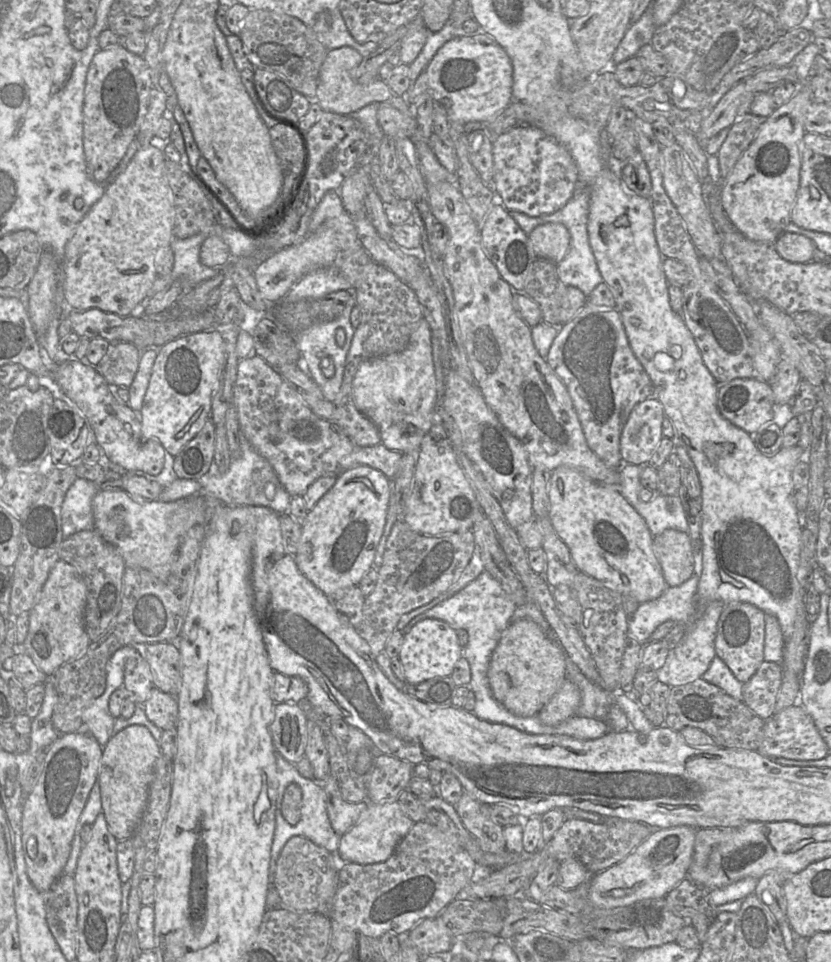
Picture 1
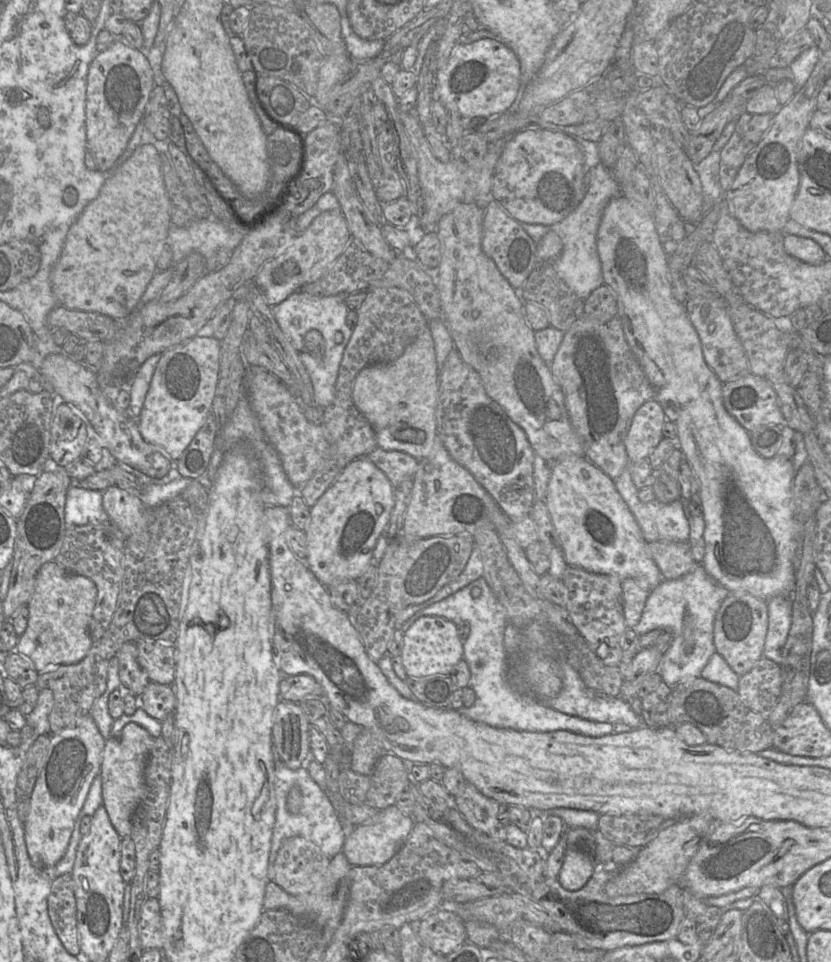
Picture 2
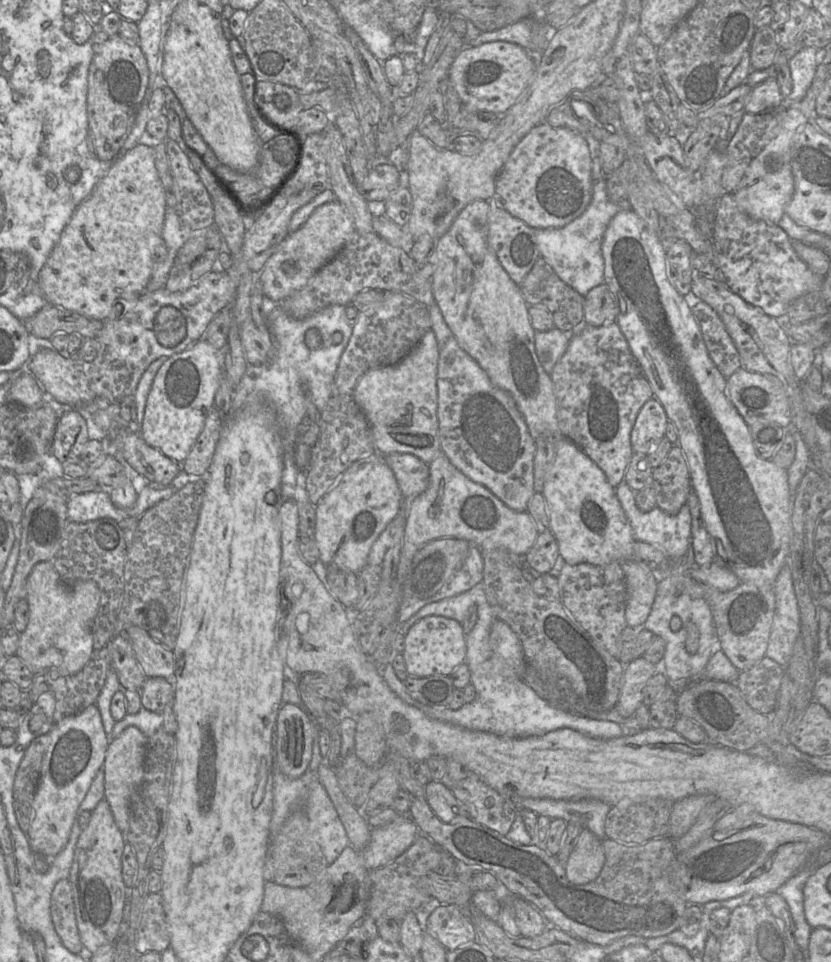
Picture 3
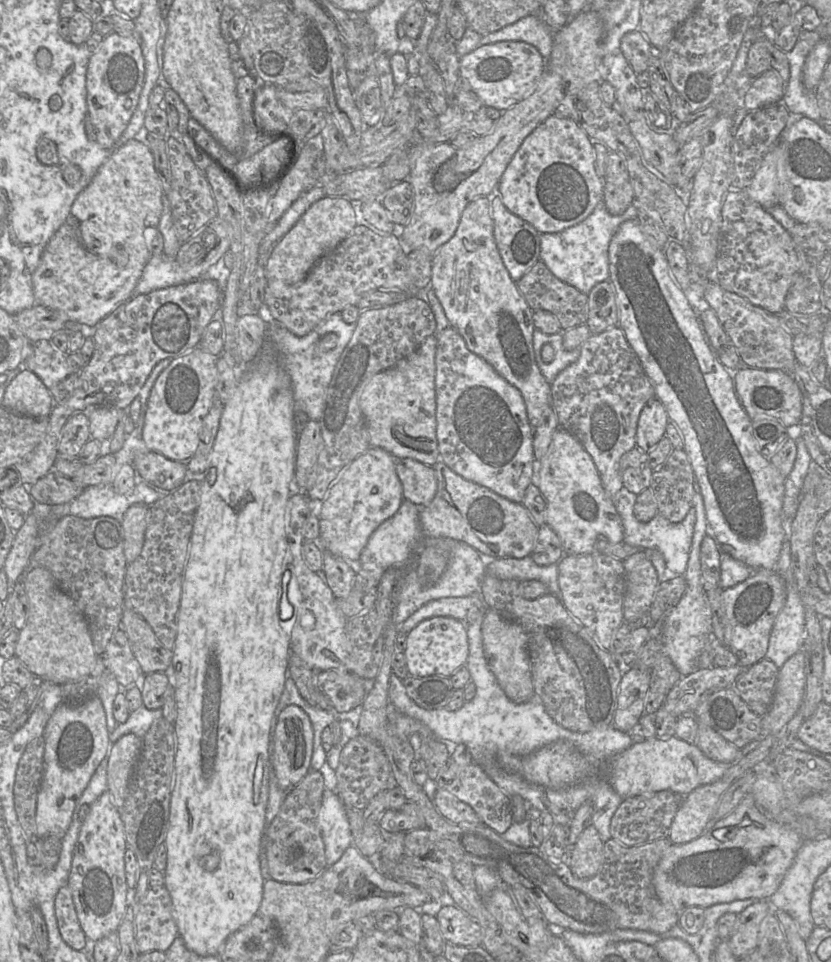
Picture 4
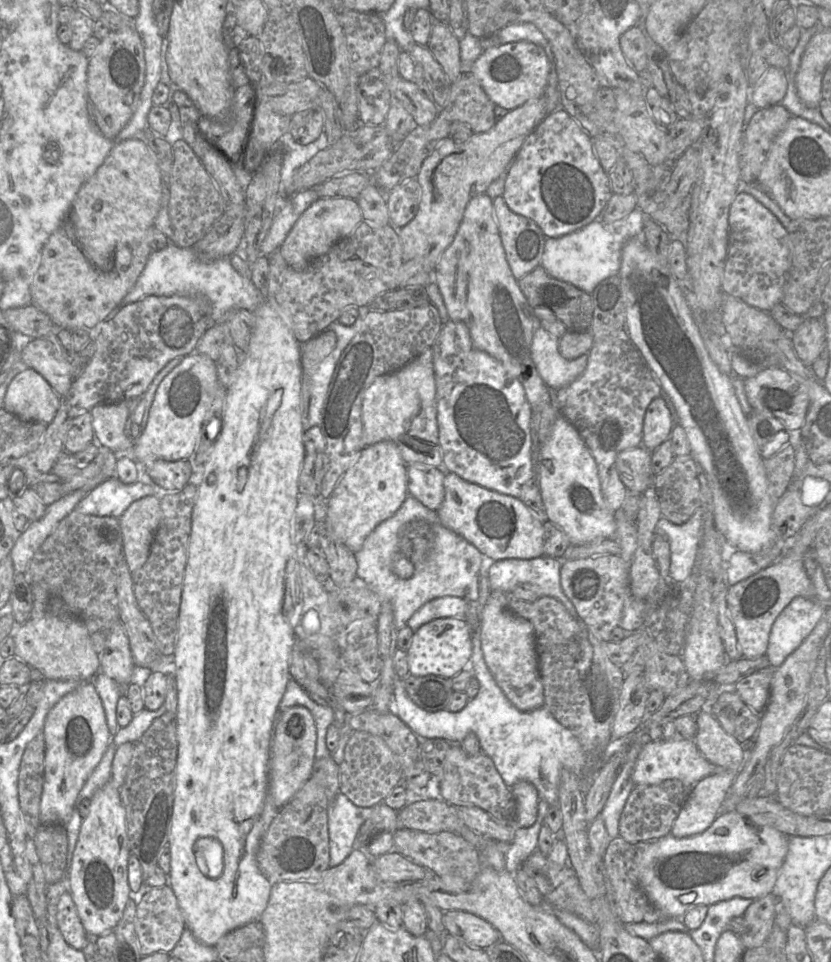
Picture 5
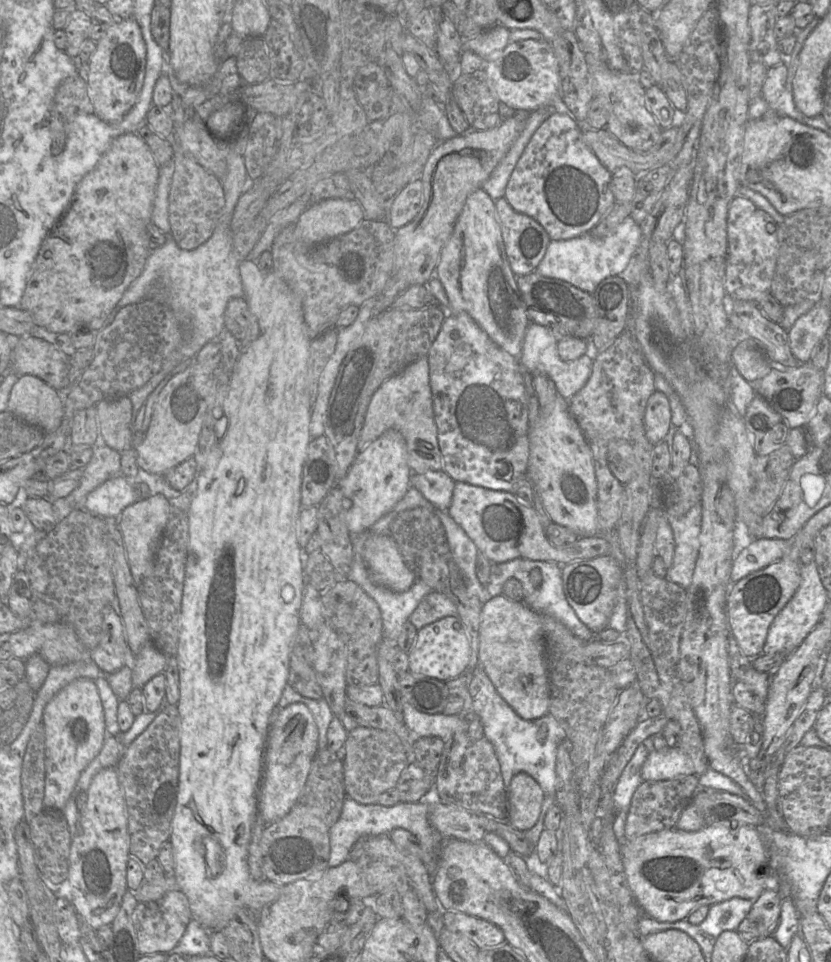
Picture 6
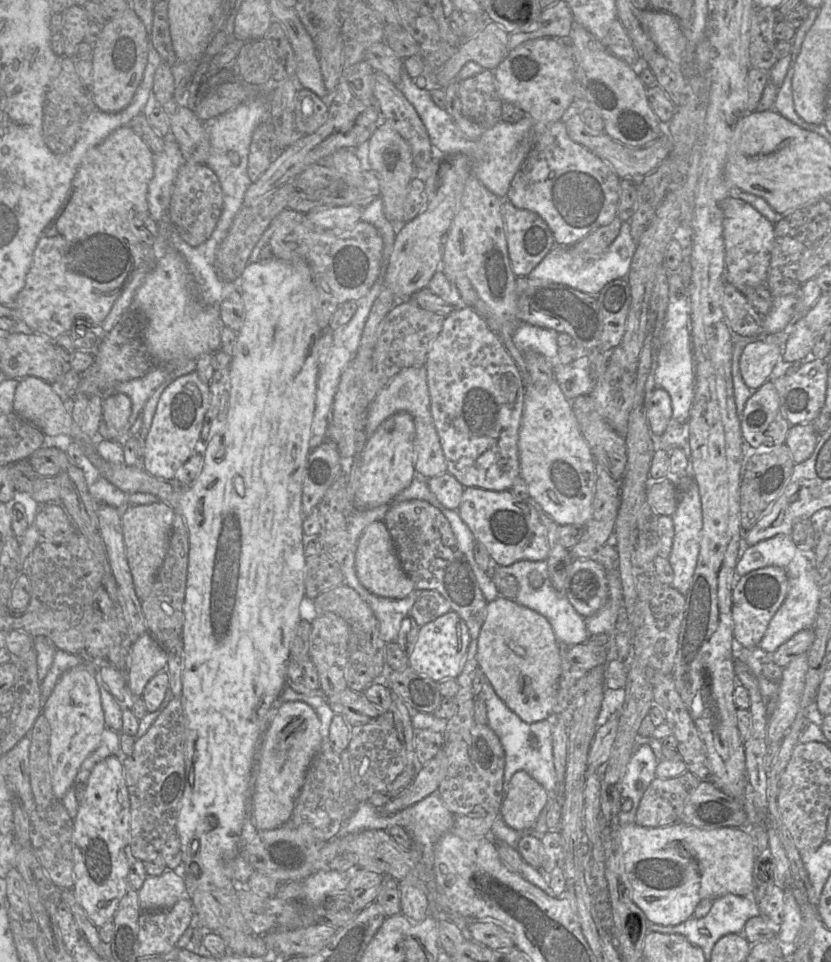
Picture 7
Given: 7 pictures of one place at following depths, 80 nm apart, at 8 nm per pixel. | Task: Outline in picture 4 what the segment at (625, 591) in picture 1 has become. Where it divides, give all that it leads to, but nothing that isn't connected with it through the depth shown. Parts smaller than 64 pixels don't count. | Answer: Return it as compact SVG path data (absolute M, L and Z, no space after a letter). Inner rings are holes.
M559 427L546 455L538 463L537 486L546 501L546 523L561 540L569 555L595 552L595 543L604 536L612 544L623 542L623 529L613 499L603 488L590 454L570 432Z

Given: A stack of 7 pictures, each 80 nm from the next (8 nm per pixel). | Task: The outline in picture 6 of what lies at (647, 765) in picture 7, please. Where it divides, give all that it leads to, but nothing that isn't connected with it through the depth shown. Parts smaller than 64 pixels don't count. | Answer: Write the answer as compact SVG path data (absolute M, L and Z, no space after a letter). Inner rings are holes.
M643 743L640 744L623 769L613 789L613 802L615 807L613 831L620 842L625 841L624 828L627 812L634 792L644 781L641 776L641 769L648 755L648 749Z

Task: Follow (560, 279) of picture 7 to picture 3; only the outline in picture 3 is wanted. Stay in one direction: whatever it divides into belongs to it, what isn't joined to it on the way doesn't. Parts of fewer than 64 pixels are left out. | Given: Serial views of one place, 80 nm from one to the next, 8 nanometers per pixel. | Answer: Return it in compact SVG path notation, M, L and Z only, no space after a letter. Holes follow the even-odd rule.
M604 176L594 183L591 201L579 217L560 228L535 229L540 256L563 282L584 297L592 288L604 283L603 236L611 219L624 209L631 209L630 204L626 199L621 201L609 199Z

